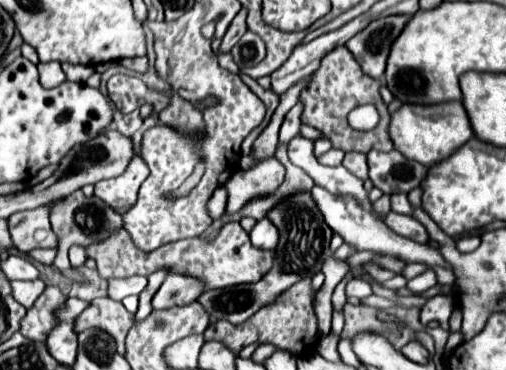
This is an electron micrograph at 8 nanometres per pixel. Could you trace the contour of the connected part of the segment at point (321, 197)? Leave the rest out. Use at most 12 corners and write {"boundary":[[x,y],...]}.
{"boundary":[[311,190],[325,222],[357,252],[429,268],[453,266],[429,244],[395,234],[351,196]]}

